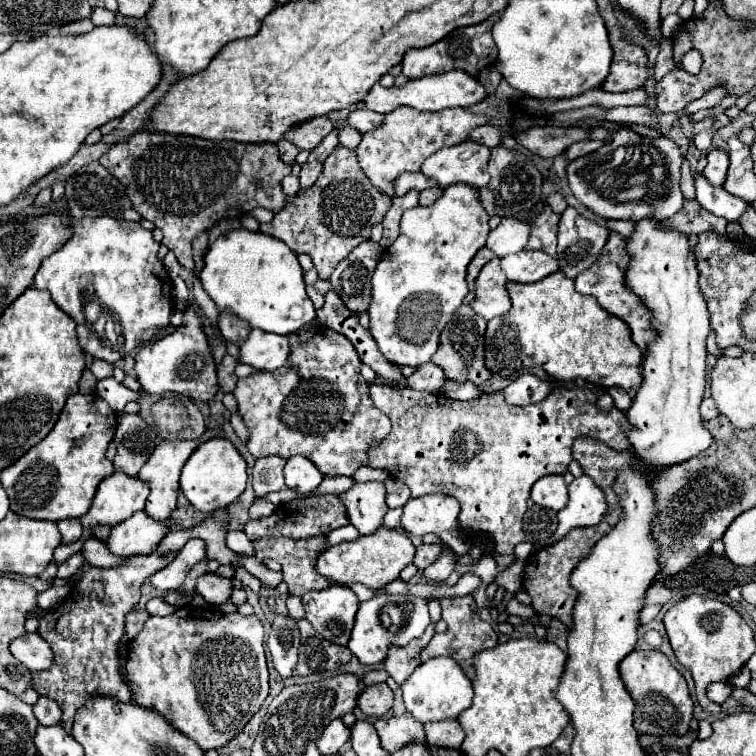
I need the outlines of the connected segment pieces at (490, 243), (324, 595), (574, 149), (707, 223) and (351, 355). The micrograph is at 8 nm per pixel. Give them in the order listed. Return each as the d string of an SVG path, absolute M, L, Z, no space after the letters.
M504 218L500 222L500 226L496 230L492 230L488 234L488 240L486 240L486 246L498 256L508 256L508 254L514 254L518 250L522 250L526 246L526 240L528 240L528 228L526 224L518 224L518 220L510 220L510 218Z
M346 586L310 590L302 596L306 620L332 644L346 646L358 610L358 596Z
M582 140L582 142L574 142L574 144L566 150L566 154L568 154L568 160L576 160L578 156L590 154L590 152L594 152L594 150L602 148L602 146L604 146L602 140Z
M686 200L682 210L666 220L666 226L678 228L686 236L702 234L708 230L714 230L718 234L726 234L726 224L728 224L726 220L706 212L696 200Z
M318 328L308 342L300 340L296 332L292 332L288 340L288 362L278 368L288 370L288 374L256 372L240 378L234 388L234 396L238 400L238 414L242 416L250 432L250 440L246 446L254 458L264 458L268 454L288 458L294 454L302 454L310 458L322 474L352 476L360 466L368 464L368 450L390 434L390 420L372 404L368 394L368 382L360 376L362 362L358 358L358 352L344 334L330 328Z

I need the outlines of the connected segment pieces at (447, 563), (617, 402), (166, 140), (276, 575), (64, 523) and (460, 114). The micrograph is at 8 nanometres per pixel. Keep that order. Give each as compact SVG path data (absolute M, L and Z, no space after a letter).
M446 552L446 556L440 556L432 566L428 566L426 570L424 570L424 576L430 580L430 582L444 582L450 574L454 571L454 566L456 566L456 562L454 562L454 552Z
M608 388L608 394L612 396L614 406L616 406L618 410L622 410L622 412L624 412L624 408L628 408L628 406L632 404L632 398L628 396L626 390L620 390L620 388Z
M146 130L130 136L128 142L114 144L100 158L100 164L126 186L134 208L164 232L162 244L166 244L188 270L194 268L194 236L212 228L222 218L240 218L258 206L280 212L286 204L280 182L290 174L290 166L280 160L276 144L212 142Z
M242 556L242 564L244 564L244 568L246 568L252 576L256 576L256 578L262 582L264 588L274 590L274 588L282 582L282 574L280 574L280 572L268 570L266 566L258 564L258 562L256 562L254 558L250 558L250 556Z
M70 518L70 520L60 520L58 528L62 532L62 542L70 544L74 540L78 540L82 536L82 524L78 518Z
M396 108L384 116L384 122L362 136L360 146L356 148L356 158L360 168L366 172L370 182L394 198L394 182L402 172L418 172L422 162L444 146L454 146L470 136L476 126L488 124L494 118L488 114L474 114L466 108L448 108L442 112L414 112L412 108Z

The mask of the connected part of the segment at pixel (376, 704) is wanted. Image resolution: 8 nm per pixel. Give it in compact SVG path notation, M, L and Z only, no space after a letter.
M384 682L368 686L358 698L360 710L372 718L386 716L386 712L392 708L392 702L394 702L394 692Z

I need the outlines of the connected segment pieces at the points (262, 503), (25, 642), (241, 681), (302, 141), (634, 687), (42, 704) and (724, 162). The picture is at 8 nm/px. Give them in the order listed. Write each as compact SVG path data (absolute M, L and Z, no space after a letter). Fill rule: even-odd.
M256 500L250 508L250 518L264 518L264 516L270 516L272 512L276 510L276 506L272 502L266 502L266 500Z
M34 632L34 634L24 634L16 638L10 644L10 652L32 672L46 670L54 662L54 656L50 652L50 646Z
M188 604L170 616L150 616L144 622L142 632L128 644L124 678L136 704L160 712L200 748L222 748L268 696L262 638L264 628L256 616L220 614ZM196 684L200 684L202 702Z
M322 116L322 118L314 118L306 124L292 128L286 134L286 140L294 142L300 150L314 150L324 140L324 136L328 136L328 132L330 132L328 130L328 118Z
M648 650L648 652L630 652L622 662L620 662L620 676L632 692L632 698L636 702L634 710L634 728L638 734L686 734L688 724L692 720L692 700L688 694L688 684L684 676L670 664L670 660L658 652L658 650Z
M40 696L34 704L34 716L42 726L54 726L60 724L62 712L58 712L58 704L54 704L54 700L50 700L48 696Z
M714 148L708 152L708 166L704 168L704 176L712 186L722 186L728 172L728 154L722 148Z

